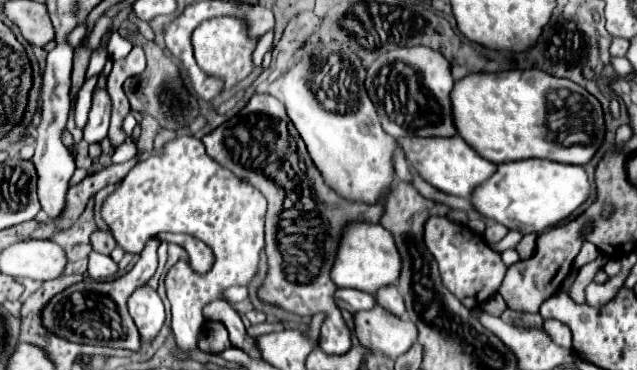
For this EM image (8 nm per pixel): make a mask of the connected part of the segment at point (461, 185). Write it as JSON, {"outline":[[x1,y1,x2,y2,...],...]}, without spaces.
{"outline":[[452,136,450,140,442,140,442,138,402,138,398,140,398,146,402,148,408,164,436,190,444,192,444,194,452,194,452,196,462,196,462,198,470,198,472,190,476,186,480,186,484,180,488,180,496,166,488,160,484,160,482,156,478,156,460,136]]}

